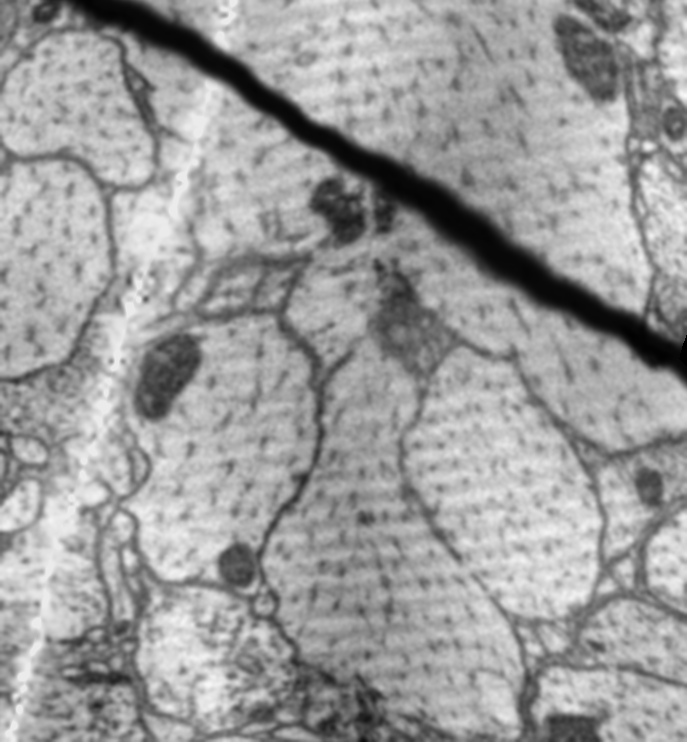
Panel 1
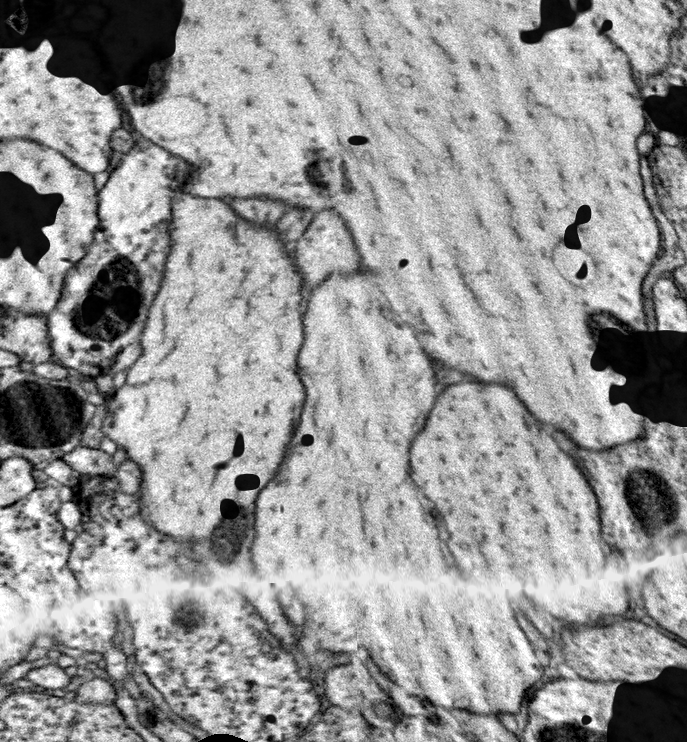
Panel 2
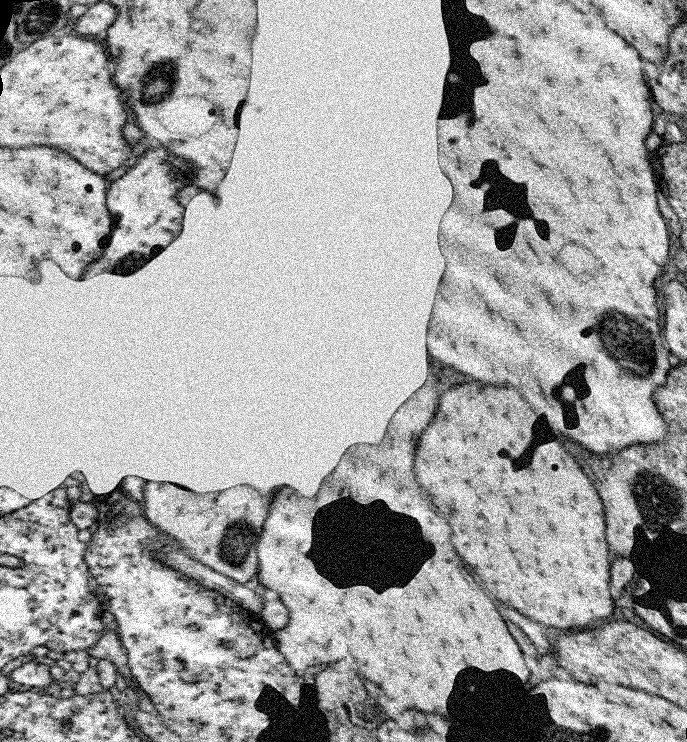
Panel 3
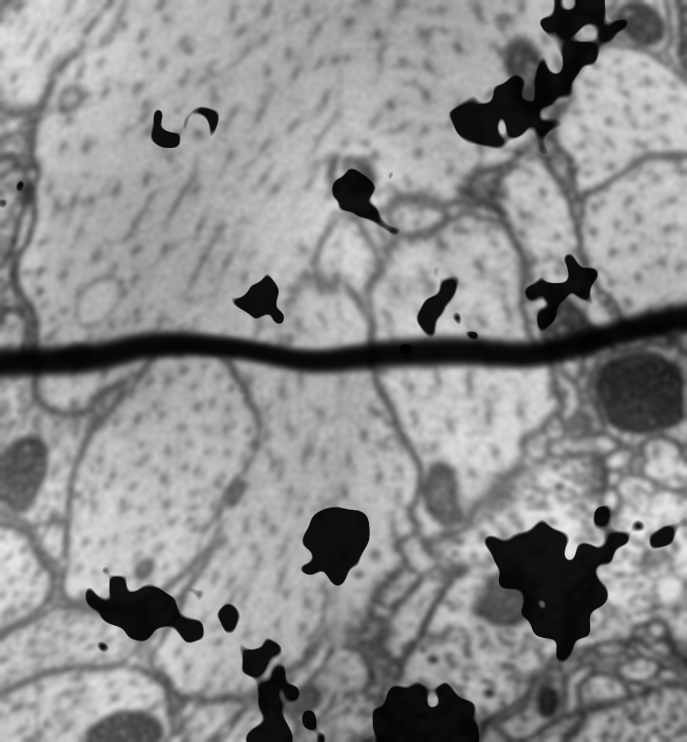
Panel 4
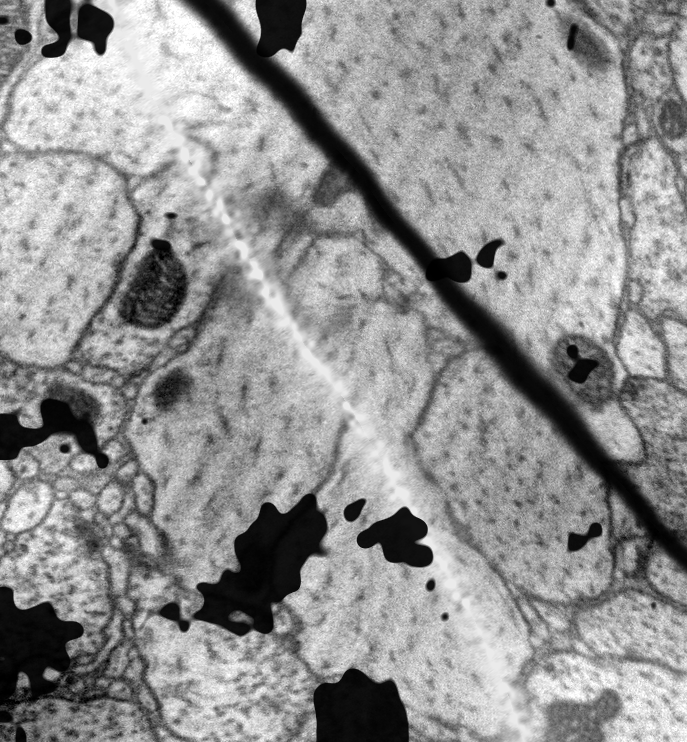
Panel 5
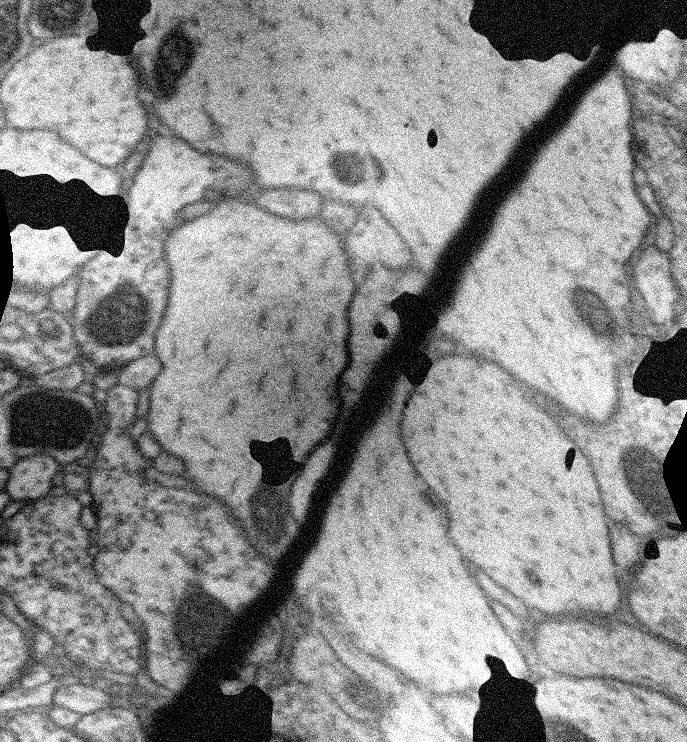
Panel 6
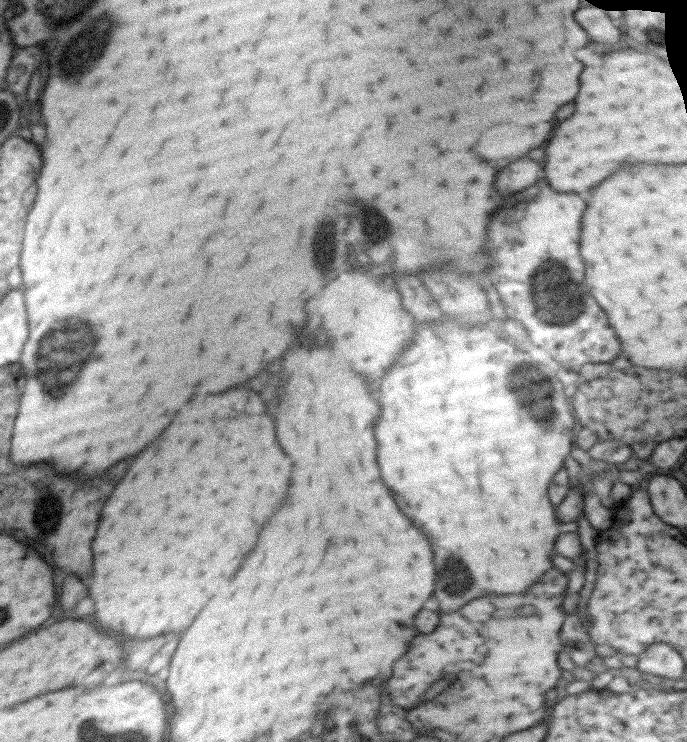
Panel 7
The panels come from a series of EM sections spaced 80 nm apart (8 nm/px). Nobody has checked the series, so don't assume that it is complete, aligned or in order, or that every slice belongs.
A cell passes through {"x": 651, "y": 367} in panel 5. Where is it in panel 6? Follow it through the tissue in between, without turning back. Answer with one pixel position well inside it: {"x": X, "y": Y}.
{"x": 654, "y": 278}

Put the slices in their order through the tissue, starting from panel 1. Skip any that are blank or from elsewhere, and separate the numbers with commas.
1, 7, 5, 3, 2, 4, 6

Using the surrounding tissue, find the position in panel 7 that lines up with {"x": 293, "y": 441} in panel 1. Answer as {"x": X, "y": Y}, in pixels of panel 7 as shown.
{"x": 405, "y": 467}

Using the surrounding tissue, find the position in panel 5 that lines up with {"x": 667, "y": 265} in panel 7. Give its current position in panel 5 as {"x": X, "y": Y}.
{"x": 41, "y": 265}

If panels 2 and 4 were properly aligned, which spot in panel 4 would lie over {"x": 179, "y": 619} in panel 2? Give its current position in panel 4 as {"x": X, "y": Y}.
{"x": 516, "y": 606}

